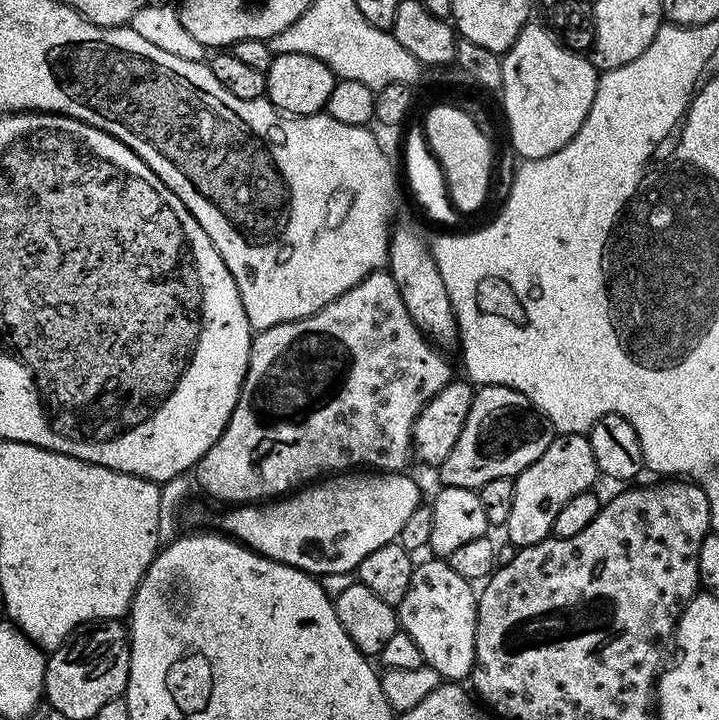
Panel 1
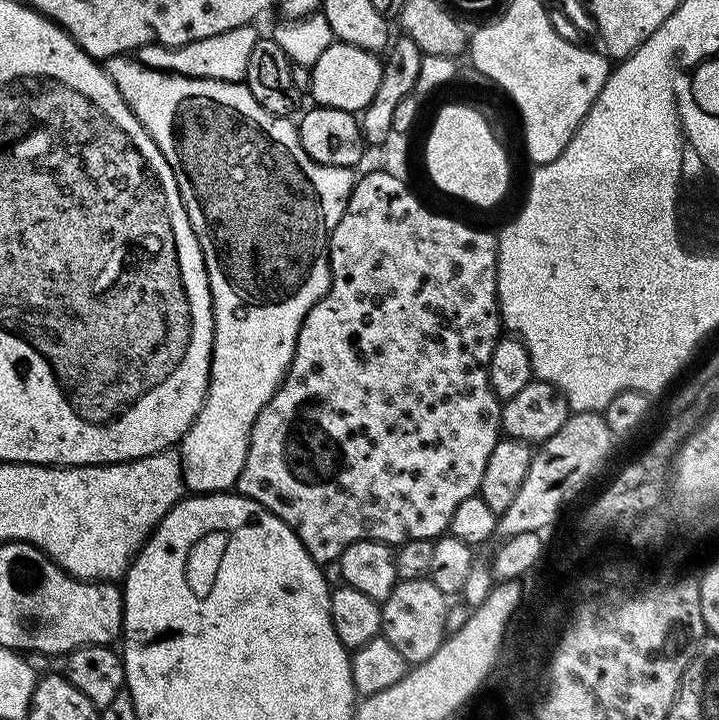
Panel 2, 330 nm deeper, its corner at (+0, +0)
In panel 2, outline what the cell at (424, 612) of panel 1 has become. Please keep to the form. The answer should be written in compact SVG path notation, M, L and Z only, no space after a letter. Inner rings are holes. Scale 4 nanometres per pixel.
M402 580L397 583L388 599L383 601L380 613L384 627L382 635L406 658L409 665L415 666L426 662L438 646L442 646L446 635L446 618L450 614L449 597L438 590L431 580Z

